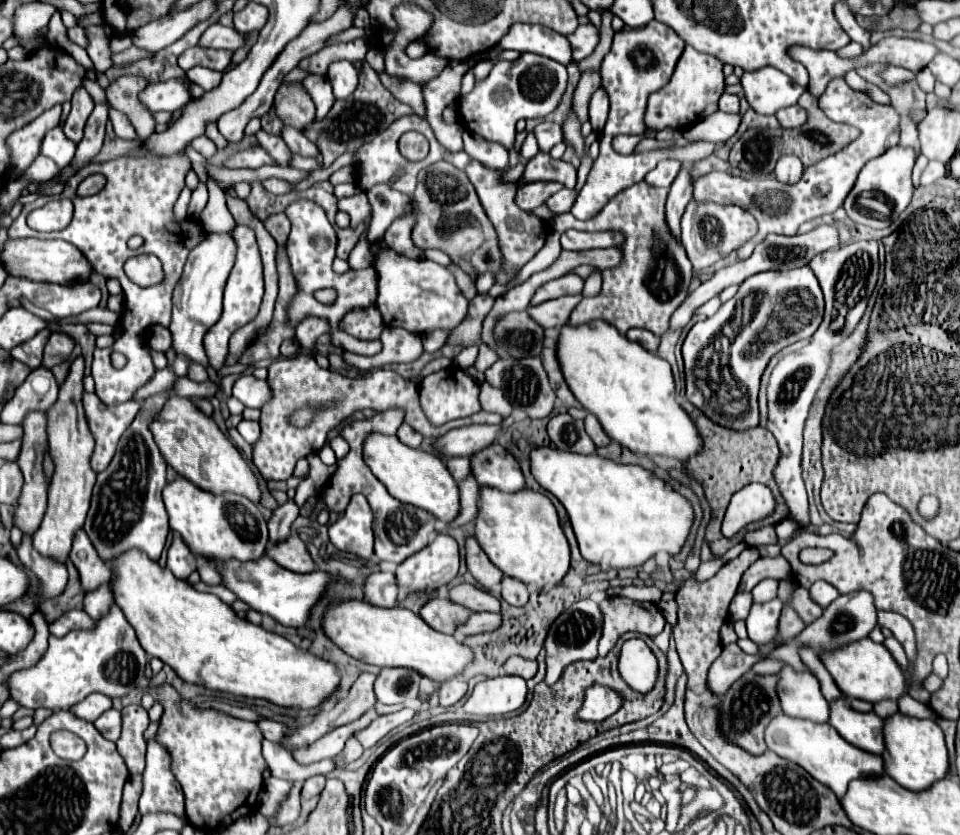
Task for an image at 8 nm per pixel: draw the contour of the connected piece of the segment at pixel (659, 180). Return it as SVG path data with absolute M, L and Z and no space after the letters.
M664 159L656 165L656 169L652 169L648 175L646 175L646 183L650 185L656 185L656 187L670 187L672 181L676 179L680 171L680 161L676 159Z

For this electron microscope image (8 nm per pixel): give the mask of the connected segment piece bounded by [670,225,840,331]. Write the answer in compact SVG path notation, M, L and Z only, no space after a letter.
M820 225L804 235L768 235L764 241L758 243L758 247L754 249L754 253L744 259L744 261L738 261L734 265L728 265L728 267L722 267L716 271L716 275L702 283L696 291L692 291L686 301L676 309L676 313L670 317L670 331L682 331L682 327L686 327L686 323L692 319L694 311L704 305L708 299L716 297L722 289L726 289L728 285L736 285L736 283L742 283L746 281L748 277L760 273L760 271L770 271L770 269L794 269L794 267L802 267L802 265L808 265L812 257L816 257L818 253L826 253L830 249L838 249L840 247L840 241L838 241L838 229L834 229L834 225Z

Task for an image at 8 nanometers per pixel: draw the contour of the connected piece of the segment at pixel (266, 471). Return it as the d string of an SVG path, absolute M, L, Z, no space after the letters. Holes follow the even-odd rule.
M296 355L296 357L282 357L276 359L270 367L268 367L268 387L270 387L270 401L266 401L266 405L262 407L262 417L260 417L260 427L262 427L262 435L258 439L258 443L254 445L254 465L258 467L258 471L262 473L264 479L276 479L276 481L284 481L294 473L295 465L300 457L306 457L314 451L318 451L320 447L324 447L326 443L326 435L336 429L344 419L348 419L352 413L362 411L362 409L372 409L372 411L388 411L388 409L402 409L404 411L404 423L414 425L418 433L426 435L426 437L440 437L444 433L448 433L454 427L462 427L462 425L474 425L474 423L502 423L502 417L498 413L488 413L488 411L478 411L466 419L456 419L450 421L446 425L442 425L440 429L430 427L430 423L426 421L420 403L418 403L418 389L414 389L414 383L406 379L402 379L398 373L390 371L390 369L376 369L366 377L344 377L338 371L332 369L322 369L318 367L318 363L314 361L312 355ZM316 399L334 399L336 403L332 403L326 411L322 411L314 423L310 423L304 429L294 429L292 425L286 425L286 415L290 415L298 405L304 405L308 401L316 401Z

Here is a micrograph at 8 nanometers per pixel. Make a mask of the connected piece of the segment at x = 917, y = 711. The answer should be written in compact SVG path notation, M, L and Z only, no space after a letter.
M910 695L900 697L898 707L900 707L902 715L910 715L910 717L916 717L916 719L938 719L938 715L930 707L926 707L924 703L918 703Z

